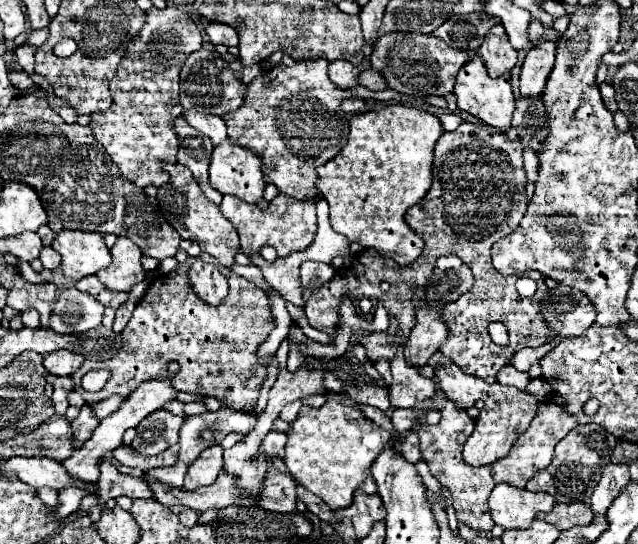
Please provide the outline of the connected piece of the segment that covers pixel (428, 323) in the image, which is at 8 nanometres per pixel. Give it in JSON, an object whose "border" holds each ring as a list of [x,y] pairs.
{"border":[[[422,307],[416,313],[416,325],[410,331],[410,337],[404,347],[404,357],[412,367],[428,365],[430,357],[440,351],[442,343],[448,339],[448,327],[440,321],[436,307]]]}

